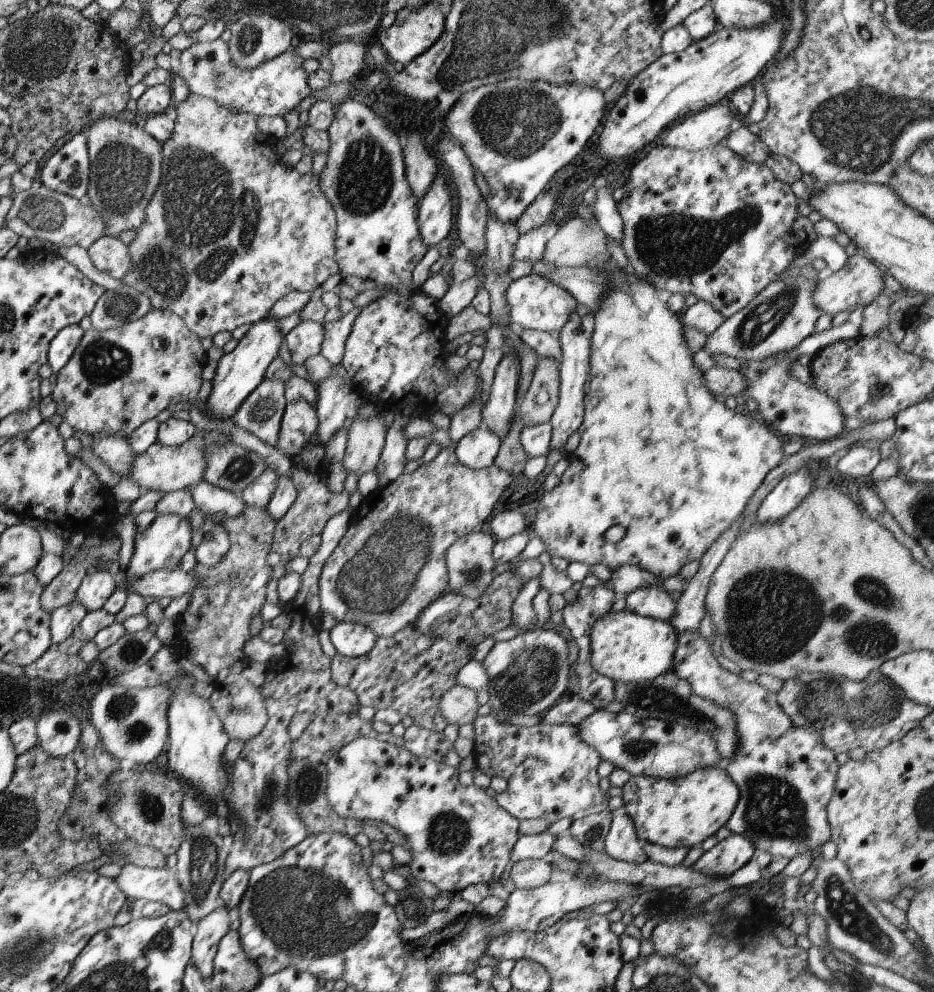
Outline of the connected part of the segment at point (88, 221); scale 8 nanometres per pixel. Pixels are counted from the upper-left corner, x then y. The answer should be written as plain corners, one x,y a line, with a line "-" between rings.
41,184
14,193
12,205
4,217
4,226
18,237
37,238
44,244
56,246
79,246
87,250
95,240
104,234
105,225
101,216
88,202
53,191
47,191

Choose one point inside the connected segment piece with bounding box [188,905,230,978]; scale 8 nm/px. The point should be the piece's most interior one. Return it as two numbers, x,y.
207,933

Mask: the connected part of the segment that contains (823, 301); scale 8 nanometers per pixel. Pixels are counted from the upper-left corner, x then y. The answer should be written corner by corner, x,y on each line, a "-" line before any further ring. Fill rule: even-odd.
857,253
849,256
847,262
824,280
818,280
811,300
821,314
833,316
839,312
851,312
855,308
864,308
871,304
885,290
883,273
868,259

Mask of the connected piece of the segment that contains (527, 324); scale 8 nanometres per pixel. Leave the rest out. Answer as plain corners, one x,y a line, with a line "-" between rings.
529,273
511,281
505,291
505,302
509,310
509,323
517,329
533,329
543,332
558,331
569,316
575,312
577,302
569,292
551,284
544,276

